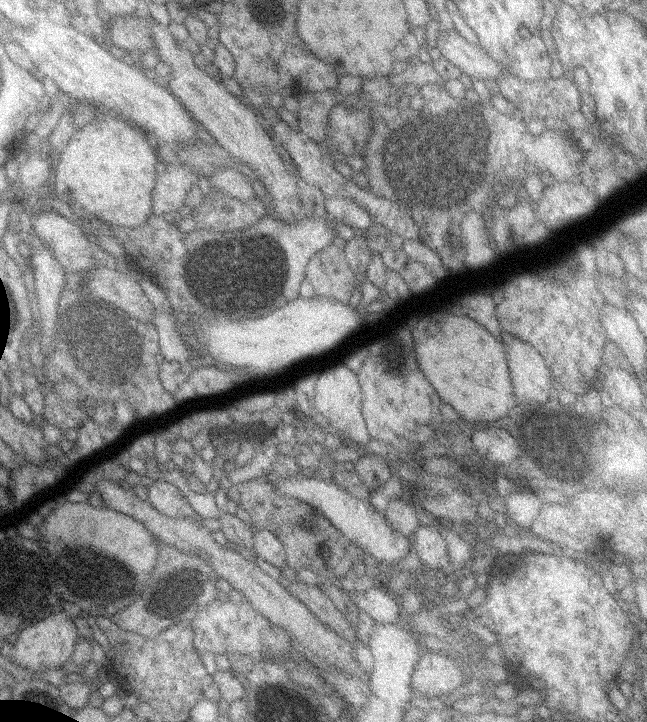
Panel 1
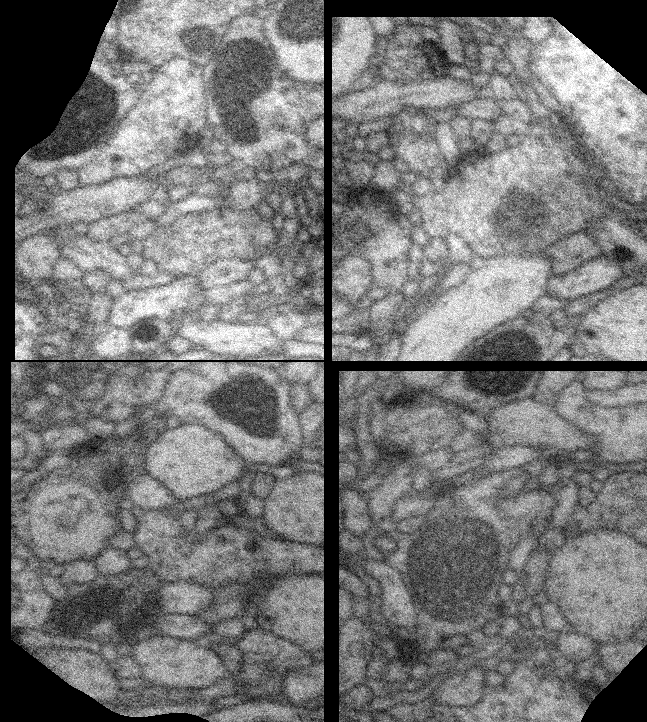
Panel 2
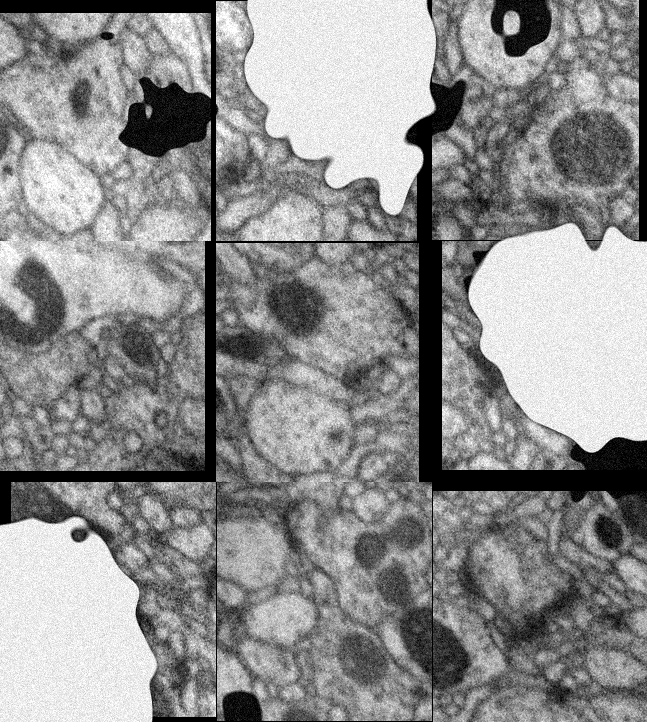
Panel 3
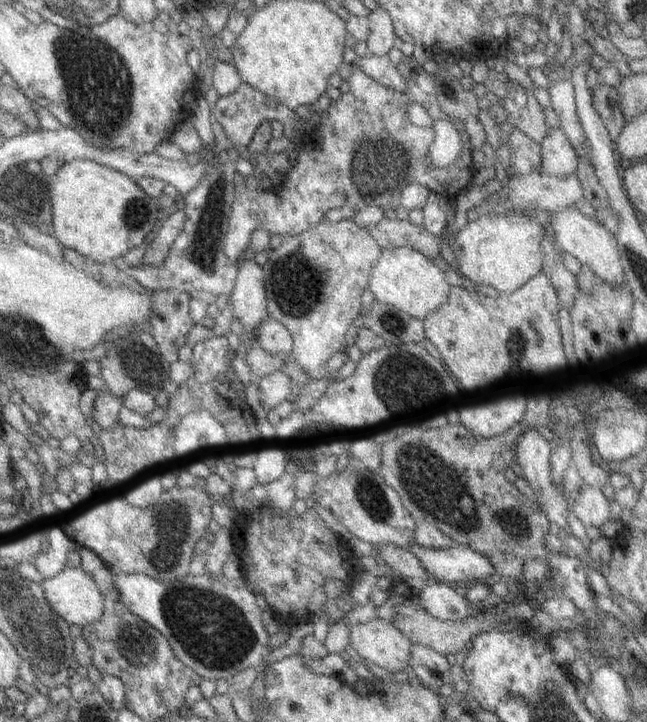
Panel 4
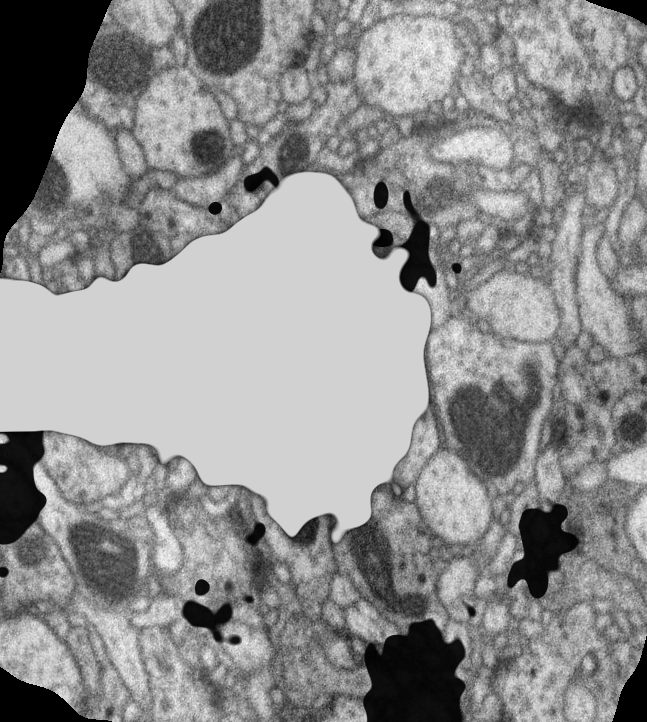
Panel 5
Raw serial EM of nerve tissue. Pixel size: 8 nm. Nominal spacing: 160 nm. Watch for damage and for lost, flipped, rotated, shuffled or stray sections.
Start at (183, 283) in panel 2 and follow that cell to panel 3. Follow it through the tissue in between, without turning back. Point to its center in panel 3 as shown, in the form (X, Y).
(636, 576)

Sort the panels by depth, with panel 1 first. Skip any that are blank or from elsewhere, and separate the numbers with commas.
1, 2, 3, 4, 5

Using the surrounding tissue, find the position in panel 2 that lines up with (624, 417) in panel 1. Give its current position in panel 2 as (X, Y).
(91, 553)

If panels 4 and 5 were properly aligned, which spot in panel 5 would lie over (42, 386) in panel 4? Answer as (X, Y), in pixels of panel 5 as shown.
(58, 249)

